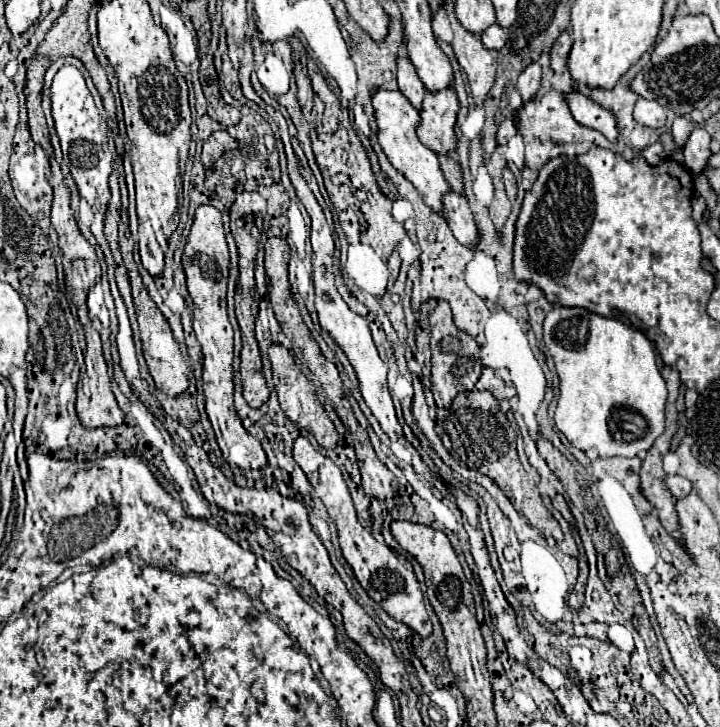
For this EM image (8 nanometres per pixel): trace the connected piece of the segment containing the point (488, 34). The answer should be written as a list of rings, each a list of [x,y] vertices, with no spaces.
[[[491,25],[481,33],[481,41],[487,49],[501,49],[507,41],[507,33],[499,25]]]

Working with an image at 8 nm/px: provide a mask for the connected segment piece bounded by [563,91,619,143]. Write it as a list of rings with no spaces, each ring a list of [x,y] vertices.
[[[569,91],[563,97],[565,97],[569,111],[577,123],[603,133],[613,143],[619,139],[617,117],[611,109],[601,107],[599,103],[595,103],[591,97],[587,97],[581,91]]]

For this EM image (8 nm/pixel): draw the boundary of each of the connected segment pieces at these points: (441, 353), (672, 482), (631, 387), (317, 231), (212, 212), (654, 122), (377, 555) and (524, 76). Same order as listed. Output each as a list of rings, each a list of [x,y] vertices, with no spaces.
[[[441,299],[437,301],[437,307],[429,315],[429,323],[431,323],[431,353],[433,353],[431,355],[431,365],[433,365],[431,389],[433,389],[435,403],[439,407],[449,407],[453,397],[461,391],[471,391],[481,375],[483,367],[479,359],[479,345],[471,335],[457,329],[447,301],[441,301]]]
[[[669,475],[667,477],[667,487],[669,487],[669,491],[673,493],[675,499],[687,497],[691,493],[691,489],[693,489],[691,481],[687,481],[685,477],[679,477],[679,475]]]
[[[553,307],[543,321],[543,341],[553,357],[559,375],[559,403],[555,409],[555,425],[567,441],[581,449],[595,449],[599,457],[635,457],[647,451],[665,429],[665,381],[655,363],[651,341],[641,333],[617,319],[587,313],[587,309]]]
[[[281,117],[279,119],[279,129],[281,129],[281,137],[283,137],[283,145],[285,145],[285,151],[287,151],[287,163],[289,163],[289,179],[297,191],[297,197],[301,199],[301,203],[305,205],[309,217],[311,217],[311,245],[313,245],[313,283],[315,283],[315,309],[317,309],[317,315],[319,315],[319,325],[321,329],[329,331],[329,335],[335,339],[335,343],[343,349],[343,353],[347,355],[349,363],[353,365],[355,373],[357,373],[357,379],[359,379],[359,391],[367,403],[367,407],[371,409],[371,413],[375,415],[375,419],[379,421],[381,429],[389,435],[389,439],[401,439],[401,425],[397,423],[395,417],[395,407],[393,407],[393,401],[391,401],[391,395],[389,395],[389,389],[387,389],[387,367],[385,363],[381,361],[375,345],[373,345],[373,339],[371,339],[371,331],[369,331],[369,323],[361,317],[361,315],[355,315],[347,305],[345,301],[341,299],[341,295],[337,293],[335,285],[333,285],[333,251],[335,251],[335,243],[333,243],[333,237],[331,237],[331,231],[329,231],[329,225],[325,221],[325,215],[323,215],[323,209],[321,205],[317,203],[315,195],[311,193],[311,189],[307,187],[305,179],[301,177],[299,169],[297,169],[297,157],[291,149],[291,141],[289,141],[289,133],[287,133],[287,123],[285,119]]]
[[[199,205],[195,211],[195,221],[191,225],[191,233],[183,251],[183,269],[187,275],[187,291],[193,301],[193,331],[201,345],[203,357],[203,393],[205,393],[205,409],[209,421],[215,429],[217,443],[225,461],[231,467],[241,469],[261,469],[267,465],[265,451],[259,441],[251,437],[235,413],[233,407],[233,329],[227,319],[227,277],[229,277],[229,251],[225,243],[221,211],[213,205]]]
[[[639,97],[635,103],[633,117],[639,125],[651,127],[651,129],[663,129],[665,127],[665,109],[657,101],[649,101]]]
[[[305,437],[295,439],[293,457],[295,457],[297,465],[305,471],[311,487],[315,489],[319,499],[325,503],[329,517],[337,525],[339,545],[341,551],[343,551],[343,557],[351,565],[351,569],[353,569],[357,581],[361,583],[361,587],[395,621],[405,623],[409,629],[413,629],[421,637],[429,637],[431,635],[431,621],[429,621],[429,615],[427,615],[427,609],[425,609],[425,603],[423,603],[423,593],[419,589],[419,583],[415,579],[413,567],[407,561],[407,557],[389,549],[385,543],[375,541],[375,537],[357,521],[357,513],[355,513],[351,495],[349,495],[349,489],[343,481],[343,475],[341,475],[339,467],[329,457],[321,455],[321,451],[317,451]]]
[[[531,63],[519,75],[519,81],[517,81],[517,89],[519,89],[523,101],[531,99],[539,91],[539,85],[541,85],[541,65],[539,63]]]

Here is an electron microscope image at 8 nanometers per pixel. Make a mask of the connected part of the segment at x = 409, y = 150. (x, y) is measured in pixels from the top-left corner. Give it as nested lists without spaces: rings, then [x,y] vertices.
[[[375,89],[371,93],[371,103],[375,109],[375,121],[377,121],[377,139],[379,145],[383,147],[387,159],[391,161],[391,165],[403,173],[413,185],[415,189],[421,193],[423,201],[433,209],[433,211],[441,211],[443,203],[441,197],[447,193],[449,185],[443,177],[443,171],[439,169],[439,161],[437,155],[427,149],[417,137],[415,137],[415,125],[419,125],[419,111],[409,103],[409,99],[397,89],[397,91],[389,91],[389,89]]]

